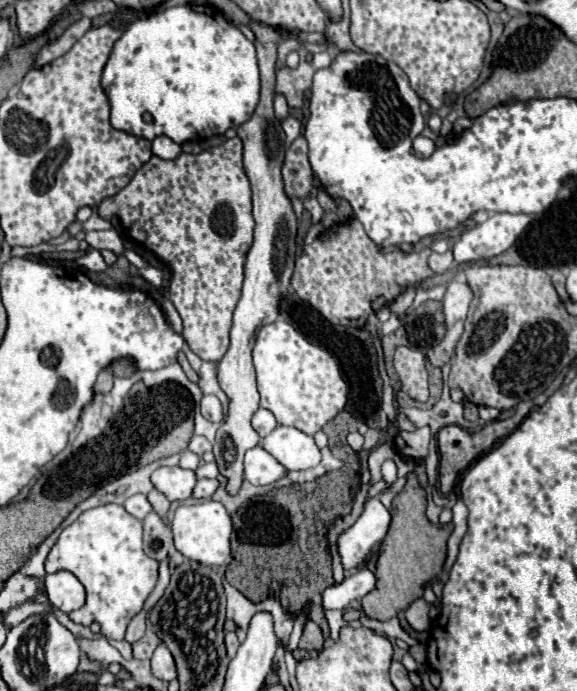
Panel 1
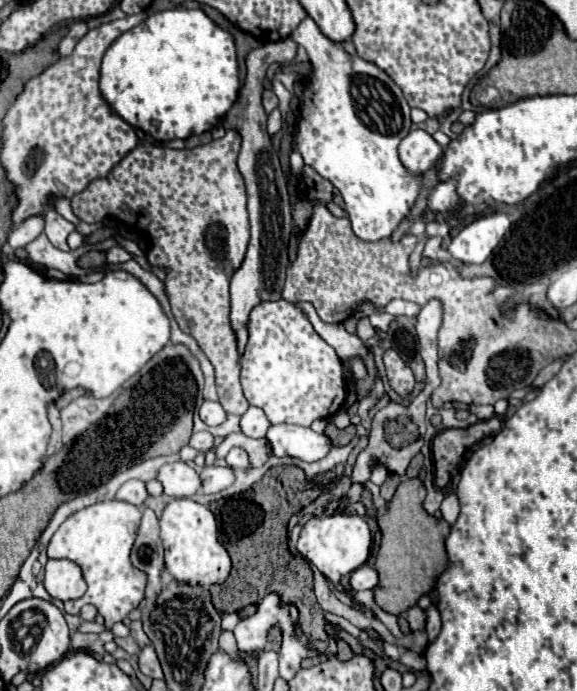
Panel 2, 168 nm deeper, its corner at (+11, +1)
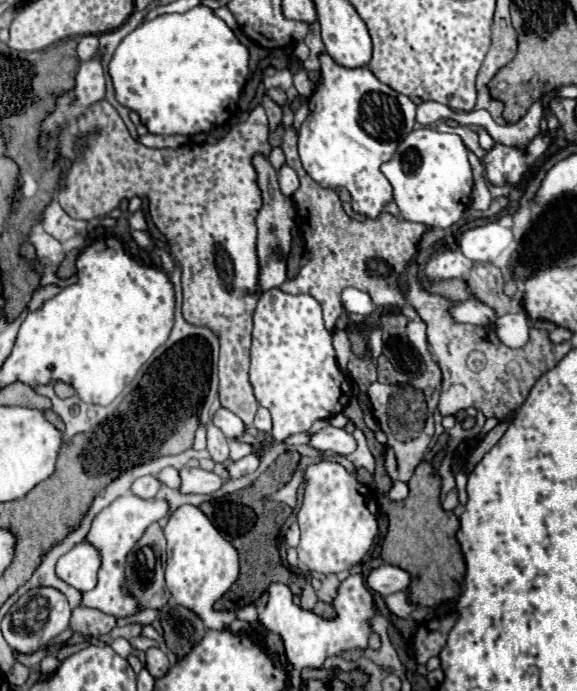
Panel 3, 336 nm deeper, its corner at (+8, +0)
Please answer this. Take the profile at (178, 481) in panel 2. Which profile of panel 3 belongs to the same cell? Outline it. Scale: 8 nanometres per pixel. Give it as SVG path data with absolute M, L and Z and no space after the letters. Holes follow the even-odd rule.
M186 466L180 470L180 480L180 494L212 494L224 484L224 480L214 472Z

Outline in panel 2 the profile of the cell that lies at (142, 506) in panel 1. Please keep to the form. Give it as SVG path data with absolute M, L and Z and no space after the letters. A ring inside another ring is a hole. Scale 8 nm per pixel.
M131 479L131 481L123 483L121 489L117 491L117 499L133 503L133 505L143 505L143 501L147 499L147 495L149 493L145 489L145 483L139 481L139 479Z

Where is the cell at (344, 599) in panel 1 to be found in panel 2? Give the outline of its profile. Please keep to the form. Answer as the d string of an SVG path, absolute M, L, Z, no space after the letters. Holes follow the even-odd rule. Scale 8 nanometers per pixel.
M361 565L357 571L351 573L351 587L355 591L361 591L361 589L375 589L379 585L379 575L373 567L367 567L367 565Z

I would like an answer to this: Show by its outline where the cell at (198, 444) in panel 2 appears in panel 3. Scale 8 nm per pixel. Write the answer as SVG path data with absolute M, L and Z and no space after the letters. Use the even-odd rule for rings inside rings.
M212 424L208 426L208 452L214 462L228 460L228 438Z

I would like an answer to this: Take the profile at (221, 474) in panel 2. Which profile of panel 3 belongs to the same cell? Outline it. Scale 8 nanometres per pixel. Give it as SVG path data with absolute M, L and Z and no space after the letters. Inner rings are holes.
M252 452L250 456L246 456L246 458L238 460L238 462L232 462L232 464L228 464L228 466L226 466L226 470L228 470L230 478L234 480L234 478L242 478L242 476L248 476L248 474L256 472L256 468L258 468L258 462L260 462L258 454L254 454L254 452Z

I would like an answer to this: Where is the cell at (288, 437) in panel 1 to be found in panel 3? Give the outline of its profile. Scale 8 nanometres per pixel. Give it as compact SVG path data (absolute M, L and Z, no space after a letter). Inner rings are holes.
M326 426L320 432L310 434L308 444L318 452L330 452L330 454L342 454L342 456L354 452L356 448L356 440L352 438L352 434L334 426Z

